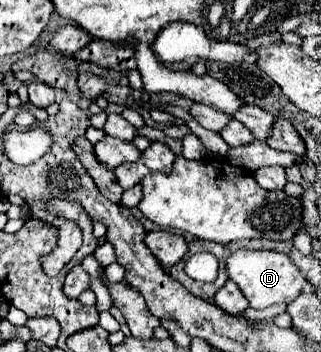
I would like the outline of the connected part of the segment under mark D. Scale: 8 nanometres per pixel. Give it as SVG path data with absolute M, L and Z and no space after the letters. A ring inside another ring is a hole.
M237 249L225 261L229 281L233 281L241 293L247 297L253 309L267 309L279 303L291 303L303 289L305 277L293 265L285 253L275 251L257 251L257 249Z

